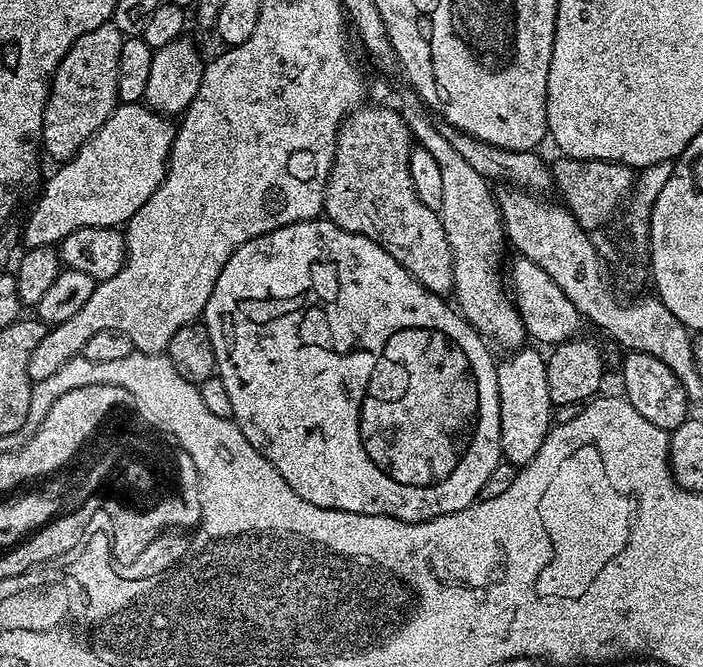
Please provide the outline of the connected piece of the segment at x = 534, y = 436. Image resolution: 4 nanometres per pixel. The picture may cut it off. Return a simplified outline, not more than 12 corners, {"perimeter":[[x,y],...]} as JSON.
{"perimeter":[[547,359],[496,365],[500,455],[529,464],[553,427]]}

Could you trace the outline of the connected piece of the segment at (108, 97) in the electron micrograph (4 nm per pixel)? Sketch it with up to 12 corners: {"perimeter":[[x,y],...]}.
{"perimeter":[[115,24],[52,73],[42,148],[72,160],[116,109]]}

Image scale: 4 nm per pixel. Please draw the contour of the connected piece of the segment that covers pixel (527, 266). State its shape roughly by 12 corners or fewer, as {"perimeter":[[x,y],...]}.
{"perimeter":[[517,255],[510,295],[537,345],[577,339],[584,315]]}

